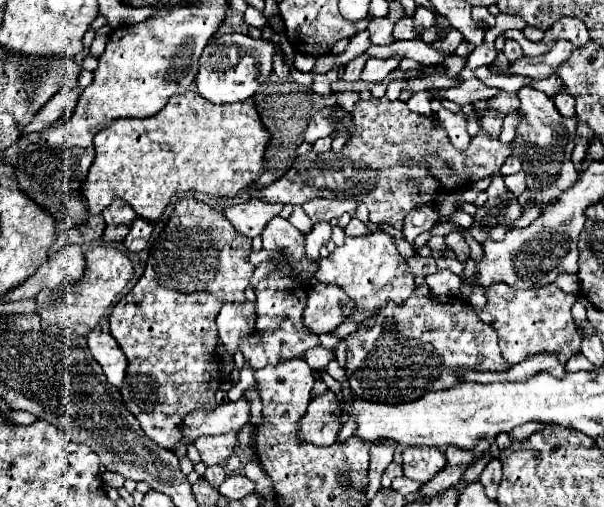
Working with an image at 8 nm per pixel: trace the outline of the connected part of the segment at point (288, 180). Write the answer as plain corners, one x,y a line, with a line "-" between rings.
372,97
358,101
352,117
356,121
356,135
340,153
316,155
310,151
296,157
280,179
266,187
252,189
252,197
264,199
266,203
290,205
302,205
306,199
314,197
354,199
368,207
372,223
388,223
394,229
402,229
408,211
430,205
432,195
440,191
456,191
466,183
490,177
500,171
500,165
510,155
510,145
502,145
484,131
470,139
470,147
464,155
458,153
444,127
430,117
412,113
402,99
390,101
386,97

